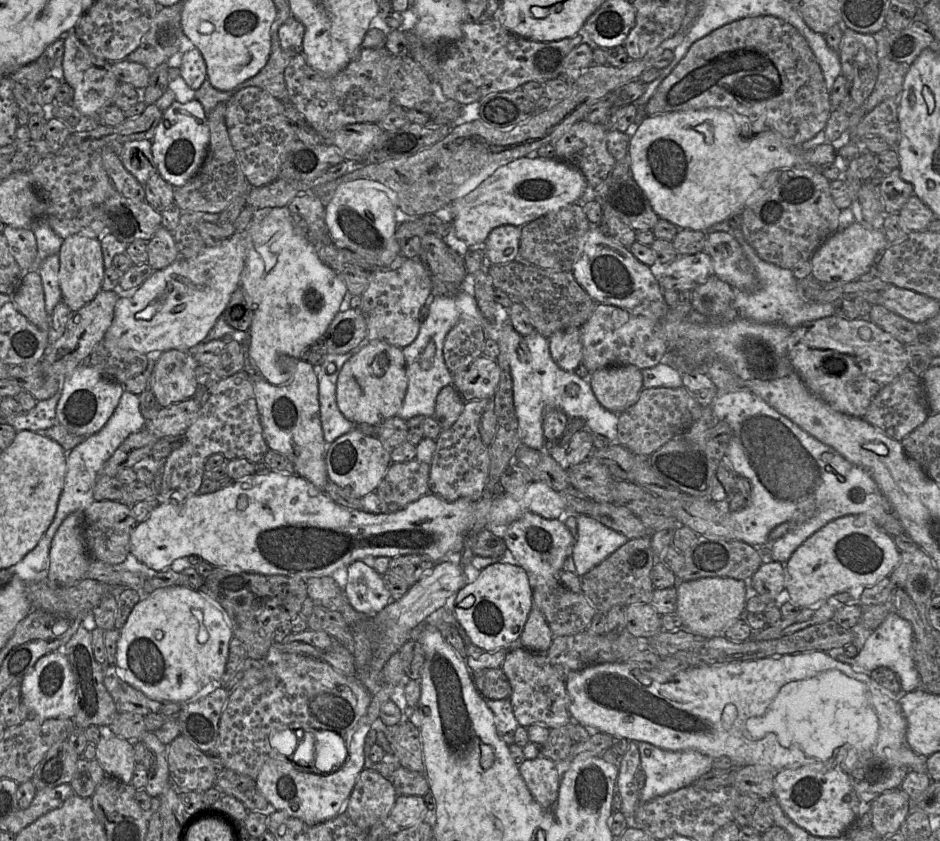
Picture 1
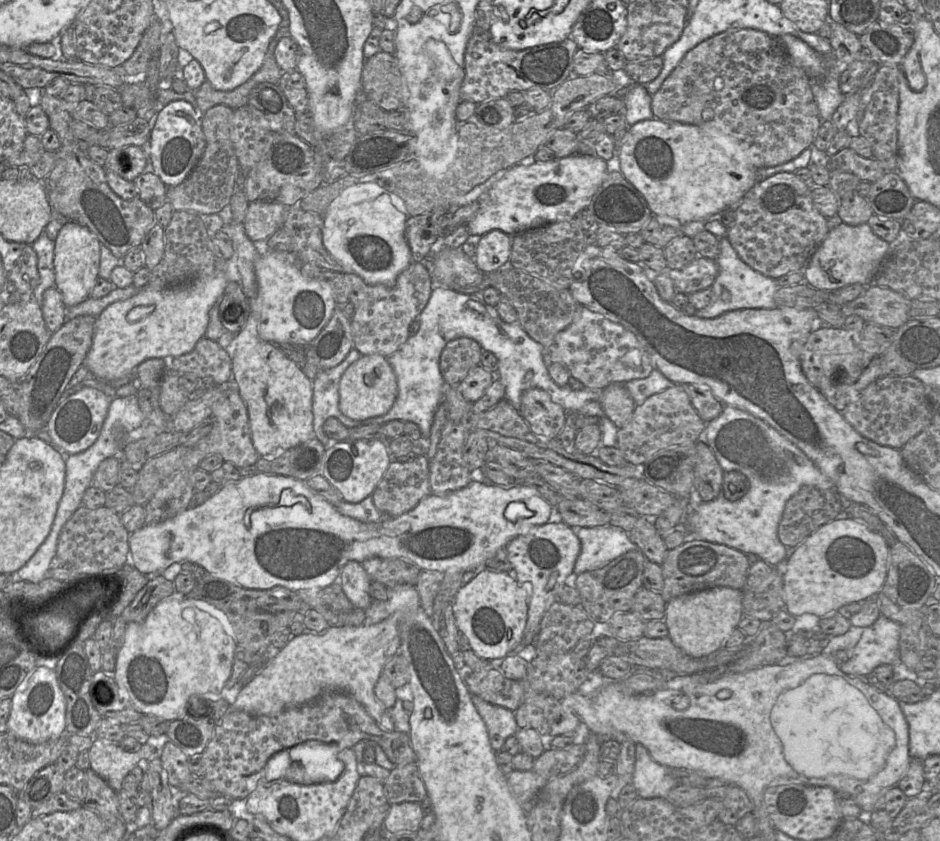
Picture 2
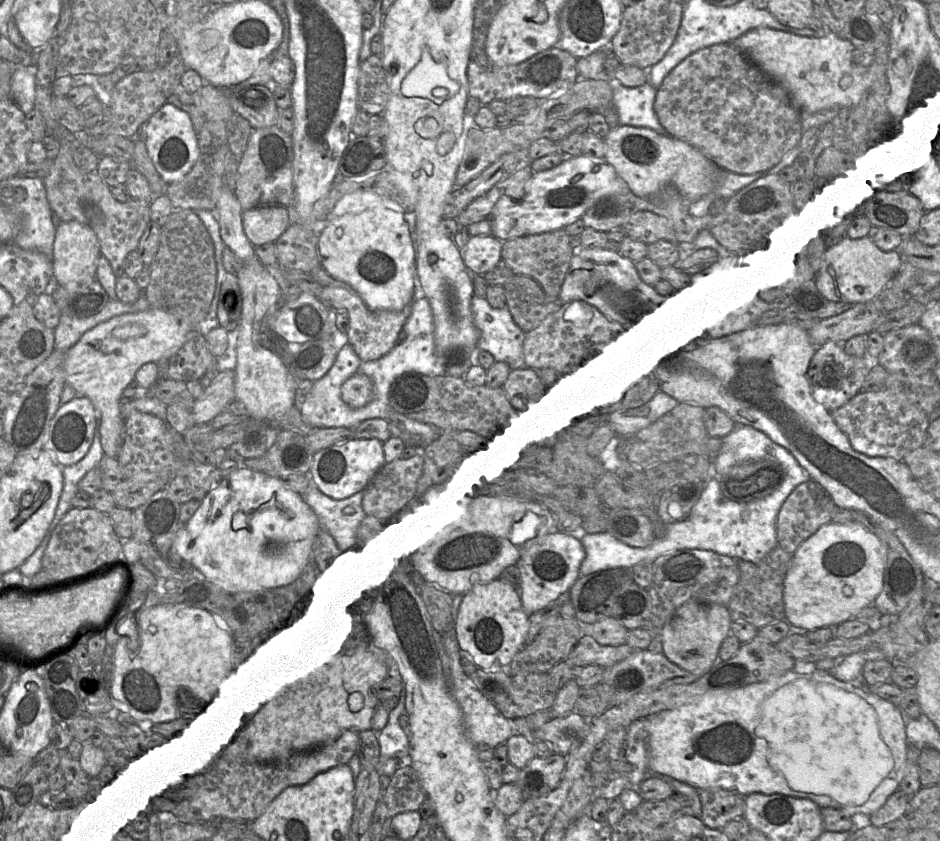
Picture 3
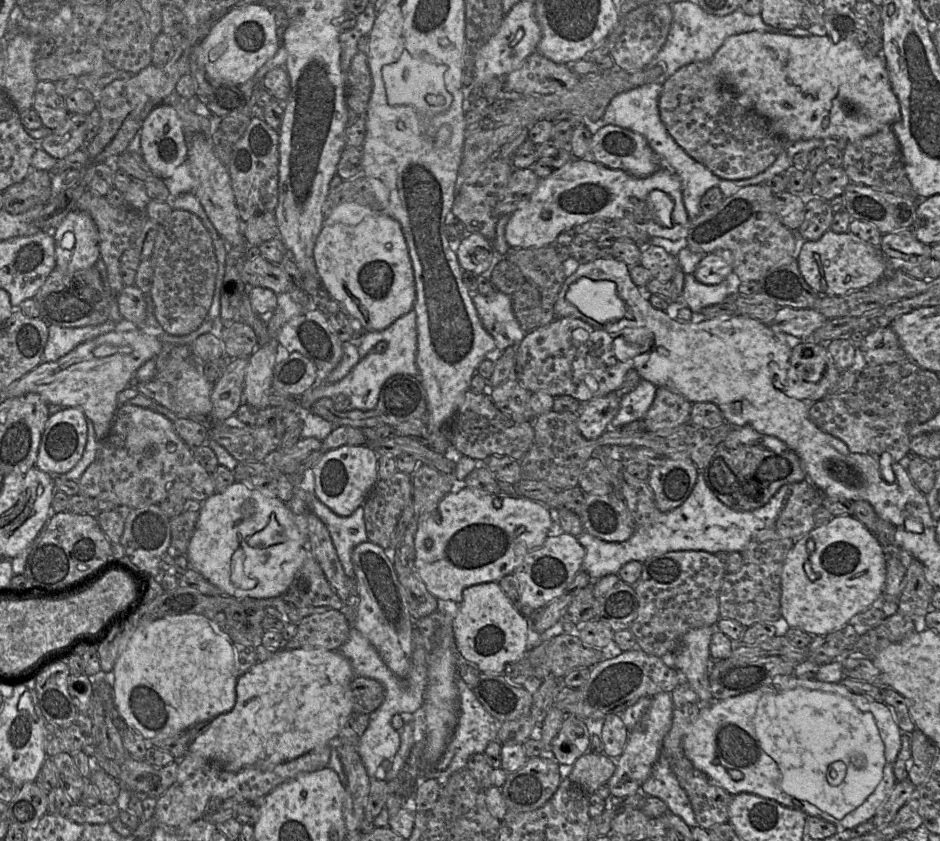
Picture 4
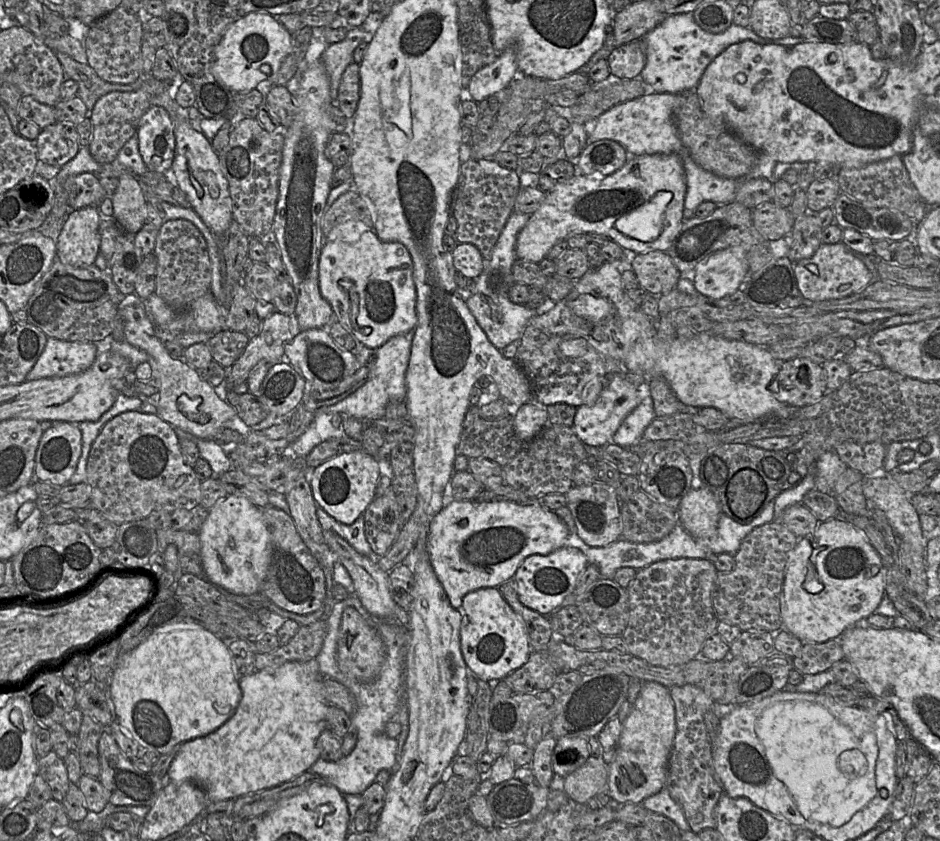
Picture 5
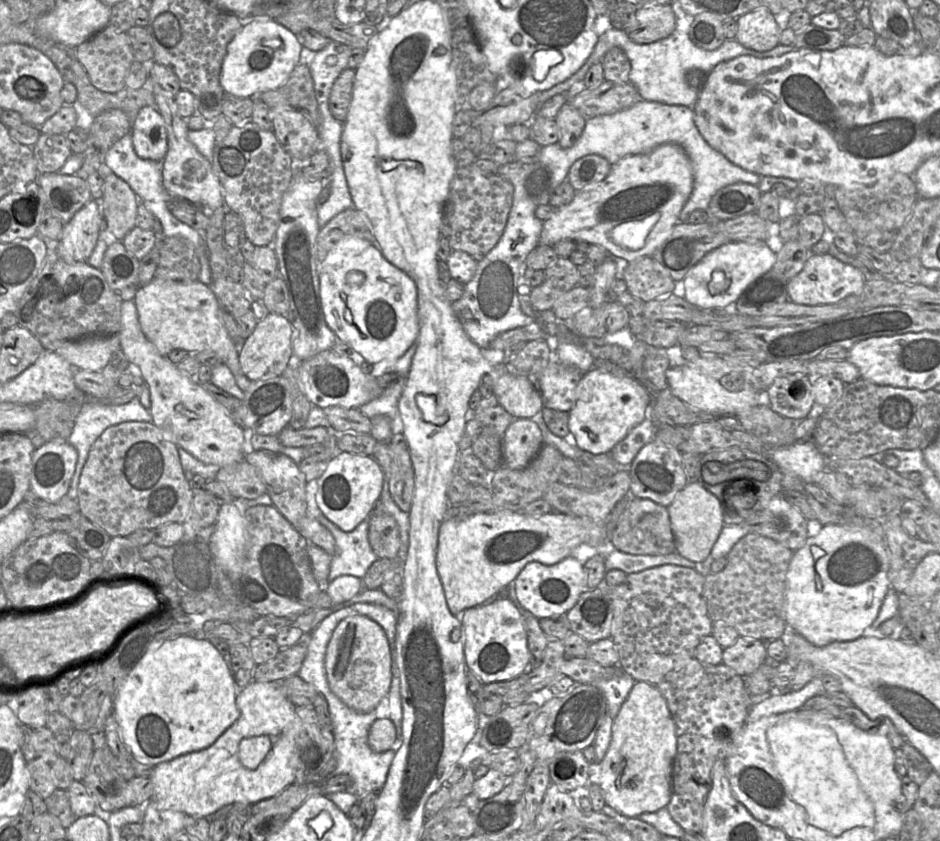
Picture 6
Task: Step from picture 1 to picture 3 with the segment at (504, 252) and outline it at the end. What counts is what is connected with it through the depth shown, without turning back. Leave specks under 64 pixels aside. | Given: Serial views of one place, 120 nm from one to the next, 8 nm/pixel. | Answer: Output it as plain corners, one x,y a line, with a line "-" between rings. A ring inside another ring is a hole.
470,236
463,261
471,274
483,275
502,262
503,242
491,236

